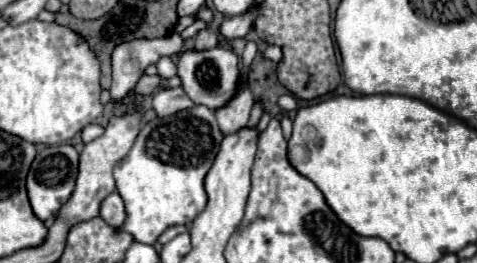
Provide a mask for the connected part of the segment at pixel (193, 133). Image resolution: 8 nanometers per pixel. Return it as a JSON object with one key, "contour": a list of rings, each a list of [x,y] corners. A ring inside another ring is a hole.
{"contour":[[[201,105],[179,111],[165,119],[157,119],[157,117],[151,119],[141,129],[141,133],[135,139],[135,145],[131,147],[127,157],[115,165],[117,191],[123,197],[125,209],[127,209],[127,221],[121,230],[131,233],[135,237],[135,241],[153,245],[167,227],[189,225],[207,205],[207,193],[205,193],[203,181],[219,153],[221,141],[223,141],[223,135],[221,135],[221,129],[217,127],[215,113]]]}

